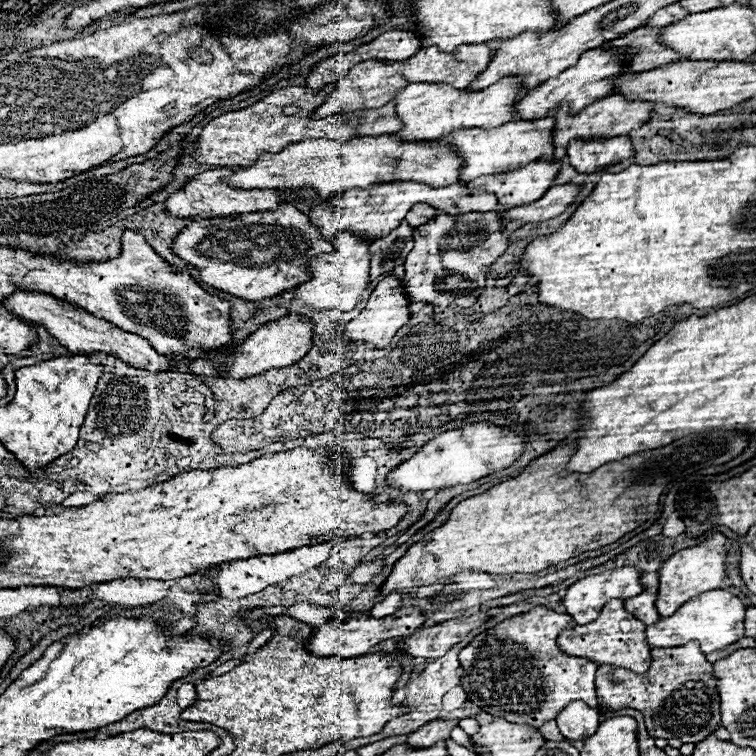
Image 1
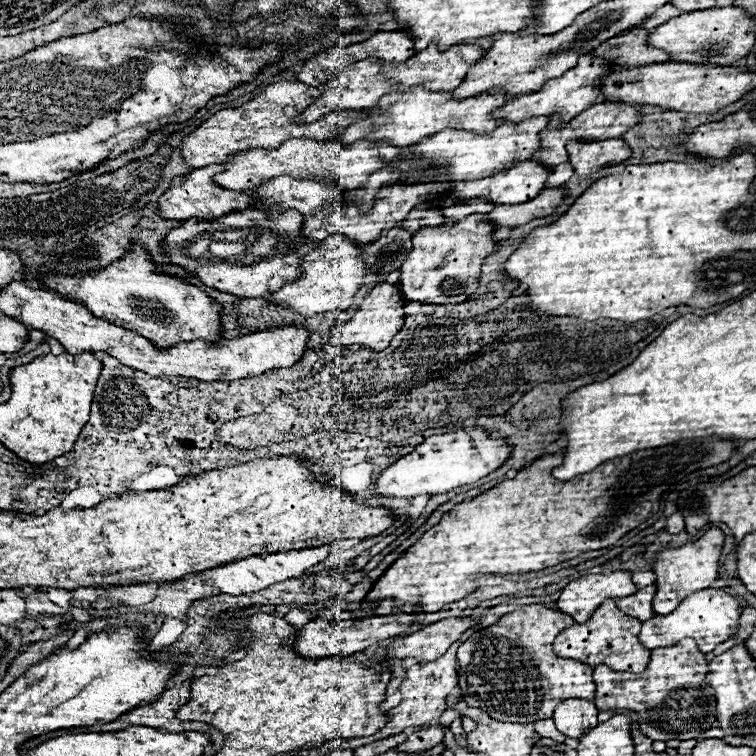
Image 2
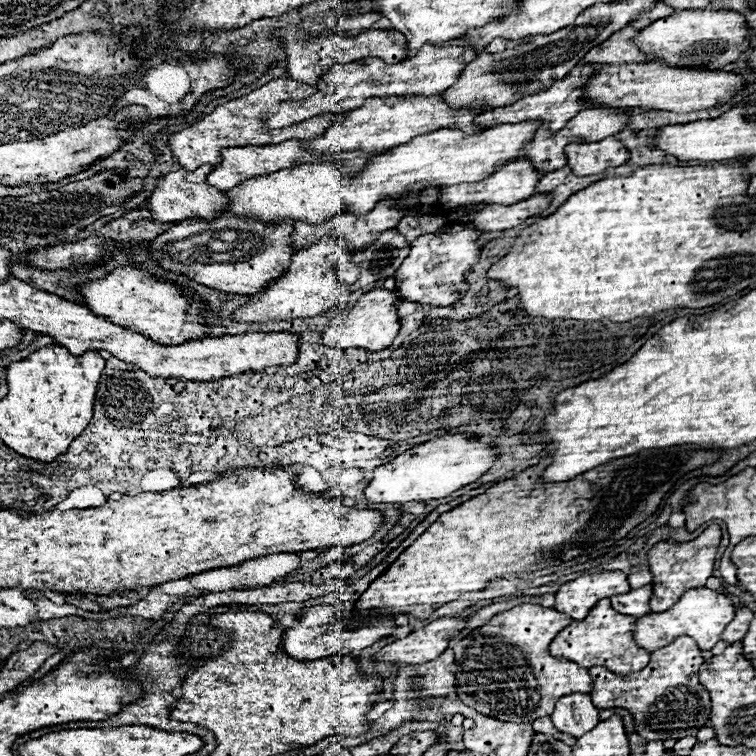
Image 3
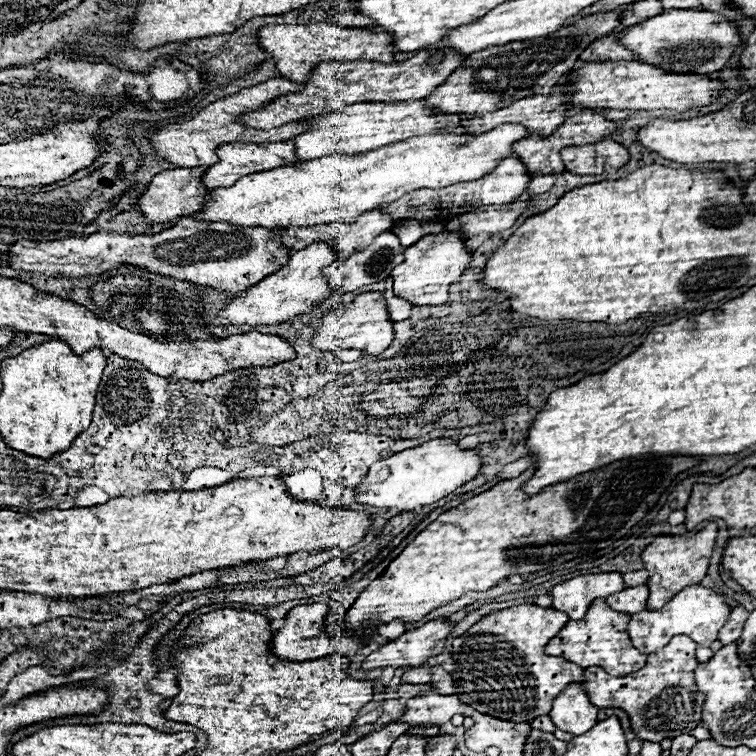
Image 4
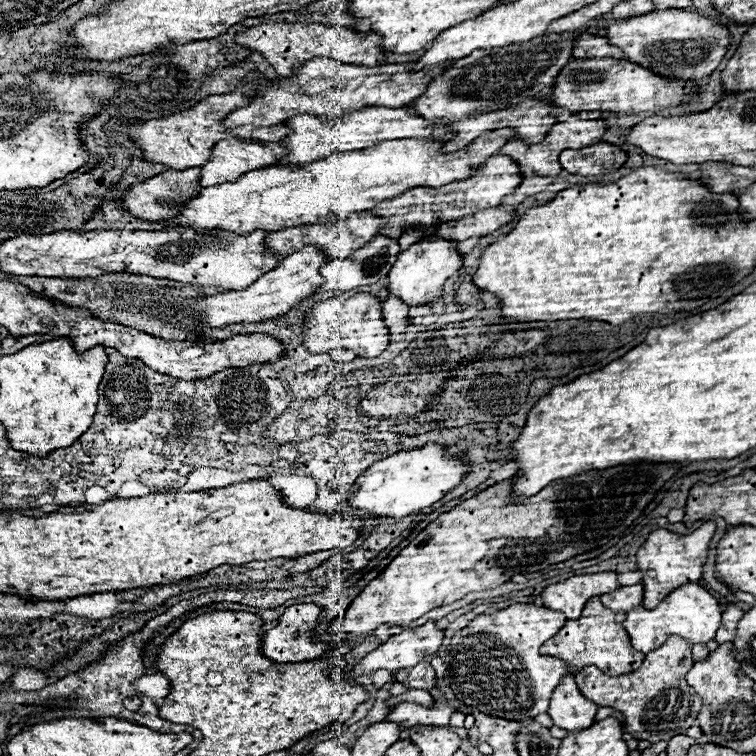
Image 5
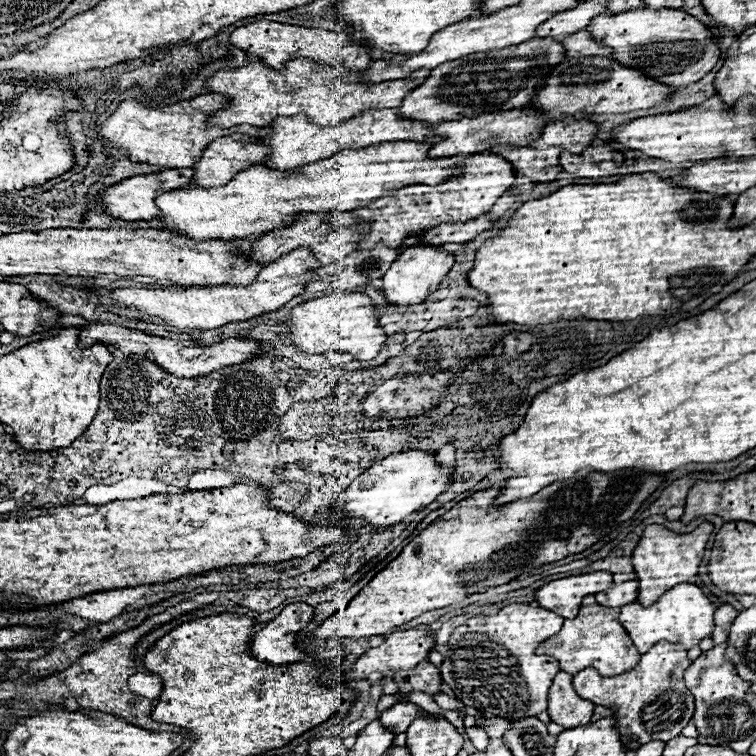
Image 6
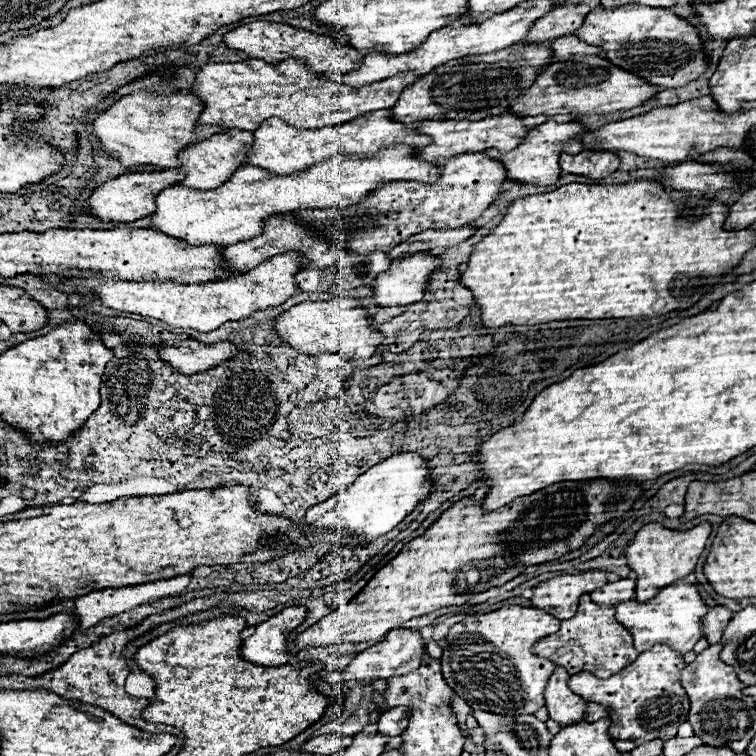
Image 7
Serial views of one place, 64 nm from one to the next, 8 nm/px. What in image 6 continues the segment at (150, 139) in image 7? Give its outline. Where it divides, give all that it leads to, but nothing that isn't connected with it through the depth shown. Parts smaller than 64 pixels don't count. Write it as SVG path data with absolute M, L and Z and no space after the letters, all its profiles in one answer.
M202 94L190 100L178 100L162 108L150 108L138 102L136 98L128 98L128 100L122 100L120 106L108 116L108 120L100 124L100 132L116 148L126 150L132 162L144 162L144 164L164 166L164 168L188 168L198 160L198 156L202 154L202 148L206 148L204 144L208 144L214 138L228 136L232 132L242 132L242 134L260 138L266 132L270 132L268 127L248 125L234 126L229 129L208 126L206 116L210 116L210 112L222 110L224 106L226 106L224 96L214 96L214 94Z

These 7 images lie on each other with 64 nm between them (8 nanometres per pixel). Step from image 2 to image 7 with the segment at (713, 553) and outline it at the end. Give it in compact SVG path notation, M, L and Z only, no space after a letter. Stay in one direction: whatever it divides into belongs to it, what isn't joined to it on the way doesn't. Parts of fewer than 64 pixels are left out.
M658 522L644 524L634 538L628 542L624 556L630 566L630 570L636 574L636 600L646 602L650 596L658 594L658 588L664 588L666 584L672 584L674 580L680 580L694 572L696 562L700 554L704 552L706 540L710 536L710 524L702 522L686 532L668 530Z

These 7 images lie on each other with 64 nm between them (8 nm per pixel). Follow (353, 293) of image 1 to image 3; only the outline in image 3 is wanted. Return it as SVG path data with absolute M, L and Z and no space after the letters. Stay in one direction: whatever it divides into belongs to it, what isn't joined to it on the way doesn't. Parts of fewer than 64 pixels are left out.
M322 238L306 250L292 256L290 268L268 284L258 294L250 296L250 302L240 306L230 318L236 322L272 322L272 320L294 320L306 316L318 316L332 310L334 306L344 306L354 278L358 278L358 268L350 264L350 252L338 244L334 238Z

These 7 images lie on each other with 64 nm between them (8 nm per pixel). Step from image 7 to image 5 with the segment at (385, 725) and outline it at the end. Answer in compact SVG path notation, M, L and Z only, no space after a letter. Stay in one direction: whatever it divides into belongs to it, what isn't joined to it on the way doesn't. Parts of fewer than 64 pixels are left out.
M402 702L388 712L386 720L396 722L400 730L406 730L406 728L412 728L414 724L448 724L448 718L452 712L456 710L440 702L436 702L434 708L424 708L416 702Z

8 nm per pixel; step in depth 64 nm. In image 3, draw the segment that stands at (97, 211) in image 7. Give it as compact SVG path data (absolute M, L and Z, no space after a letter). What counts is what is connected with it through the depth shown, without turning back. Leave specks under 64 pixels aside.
M204 164L202 168L188 172L188 170L176 170L176 172L168 172L162 178L156 180L156 188L152 192L152 196L146 200L146 208L152 214L152 220L158 222L178 222L184 218L206 218L212 220L218 216L220 208L224 208L226 198L222 196L222 192L218 188L212 188L210 184L206 184L206 176L212 172L214 166Z

